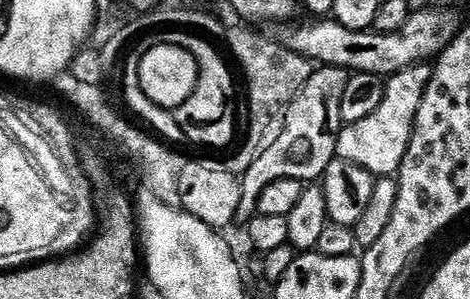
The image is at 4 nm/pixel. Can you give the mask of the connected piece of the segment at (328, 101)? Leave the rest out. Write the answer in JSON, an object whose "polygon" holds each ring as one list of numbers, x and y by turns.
{"polygon":[[321,66,314,70,307,86,298,94,293,105,287,110,285,129,281,131,279,138,275,138,275,142,271,146,267,146,267,150,263,150,263,154,259,154,259,158,255,158,255,162,251,162,249,169,240,177,241,197,239,198,239,210,237,211,238,221,248,222,258,215,259,198,263,194,263,190,267,190,267,186,271,186,271,182,279,182,283,178,291,178,302,182,320,181,324,177,330,162,338,159,337,143,343,127,341,123,343,90,347,90,350,75,351,73,347,68]]}

